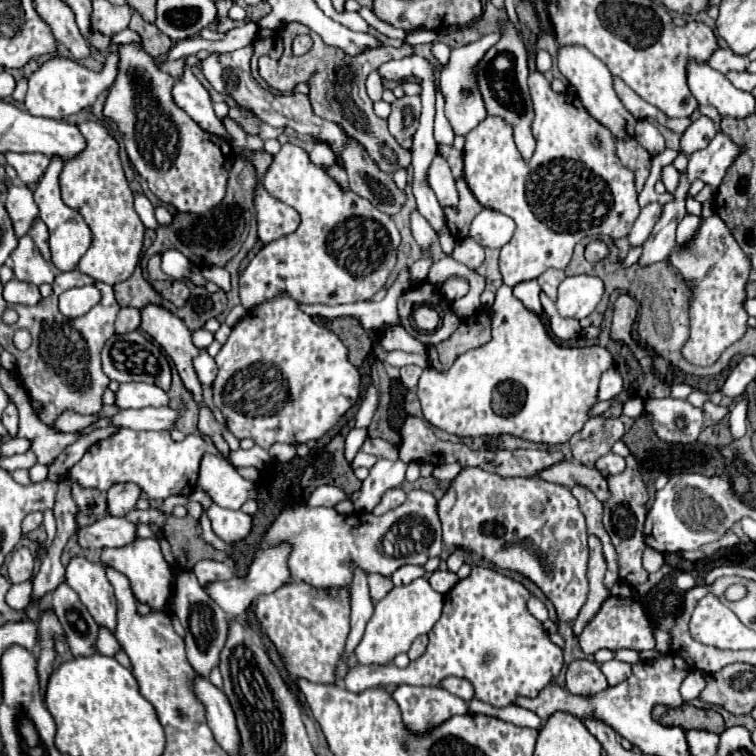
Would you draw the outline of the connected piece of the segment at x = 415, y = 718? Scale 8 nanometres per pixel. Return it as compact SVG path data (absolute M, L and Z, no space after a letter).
M398 686L392 696L402 712L402 722L418 736L430 732L430 728L438 728L438 724L444 724L454 714L468 712L466 702L444 688Z

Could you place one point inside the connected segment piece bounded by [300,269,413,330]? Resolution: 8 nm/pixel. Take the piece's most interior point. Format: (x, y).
(375, 315)

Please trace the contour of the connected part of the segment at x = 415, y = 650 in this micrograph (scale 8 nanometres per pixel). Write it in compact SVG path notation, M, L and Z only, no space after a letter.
M418 636L418 638L412 642L410 650L408 650L410 660L414 660L414 658L422 656L422 654L424 654L424 650L426 650L426 644L428 644L428 638L426 638L426 636Z

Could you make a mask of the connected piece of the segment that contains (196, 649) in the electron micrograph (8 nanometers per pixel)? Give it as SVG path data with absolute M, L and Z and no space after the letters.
M180 572L178 582L176 582L176 616L180 618L186 636L186 654L188 654L188 662L192 664L192 668L202 674L208 676L210 670L214 666L218 666L218 654L226 642L228 636L228 620L226 620L226 612L202 590L202 586L198 584L198 580L194 580L192 572Z

